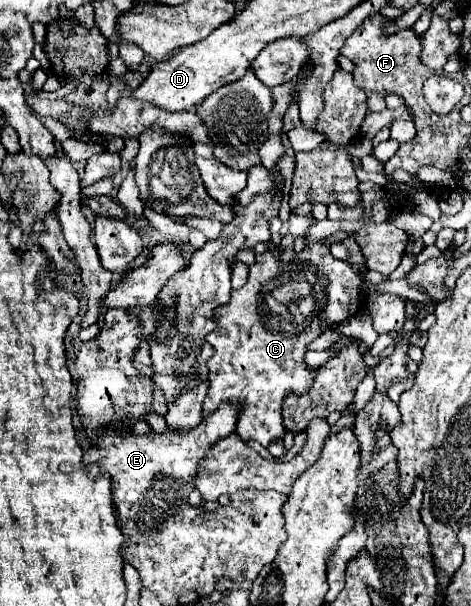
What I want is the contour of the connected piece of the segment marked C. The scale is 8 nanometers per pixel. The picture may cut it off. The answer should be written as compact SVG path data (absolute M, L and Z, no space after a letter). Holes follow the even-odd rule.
M290 235L282 237L278 245L282 259L274 259L274 255L266 249L256 255L256 263L250 267L248 283L240 289L232 289L230 301L222 303L214 309L214 321L216 329L208 333L206 341L214 347L212 357L206 361L208 367L208 381L210 389L204 399L204 413L210 415L212 409L216 409L222 401L232 399L242 403L242 411L238 417L236 433L242 441L256 439L264 447L270 443L284 439L284 425L282 425L282 401L286 395L304 395L312 387L312 381L316 377L316 369L308 367L304 361L304 355L308 351L308 345L328 327L336 327L342 323L348 323L354 315L358 315L364 309L364 289L362 281L364 277L352 269L348 261L334 259L330 255L328 245L310 243L300 253L294 251L294 243ZM310 267L310 281L306 279L304 269Z

